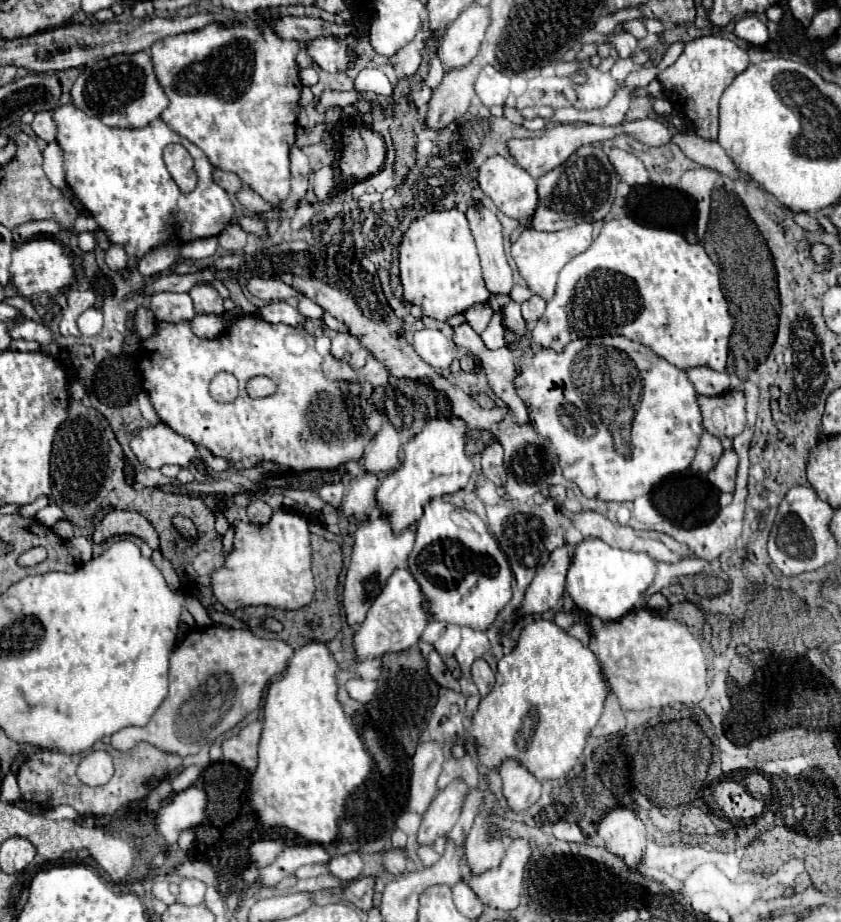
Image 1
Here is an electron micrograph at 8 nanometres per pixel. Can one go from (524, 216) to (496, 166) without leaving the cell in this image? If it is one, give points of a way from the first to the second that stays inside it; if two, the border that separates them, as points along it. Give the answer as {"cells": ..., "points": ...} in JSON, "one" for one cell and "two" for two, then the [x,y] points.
{"cells":"one","points":[[530,195],[513,183]]}

